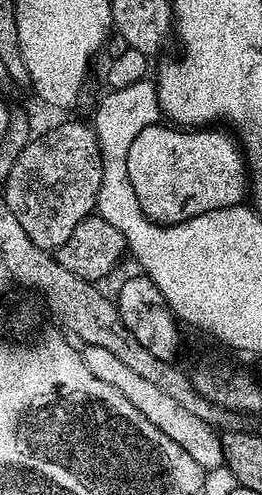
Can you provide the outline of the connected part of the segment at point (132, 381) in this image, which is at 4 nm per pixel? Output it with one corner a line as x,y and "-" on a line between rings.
83,345
80,353
84,364
88,364
92,376
97,376
100,380
104,380
104,384
112,384
112,388
124,392
124,396
128,396
128,400
132,400
132,404
136,404
136,408
140,408
140,412
144,412
144,416
148,416
148,420
152,420
152,424
156,424
162,432
172,440
176,440
176,444
180,444
180,448
184,448
196,460
196,464
202,466
203,470
209,471
225,463
226,457
222,451
221,437
217,433
214,435
215,427
211,423
188,412
181,404
176,404
176,400
172,400
166,393
160,392
160,388
156,388
156,384
151,384
149,380
144,380
139,373
132,372
132,368
128,368
128,364
124,364
118,357
112,356
112,352
108,352
108,348

